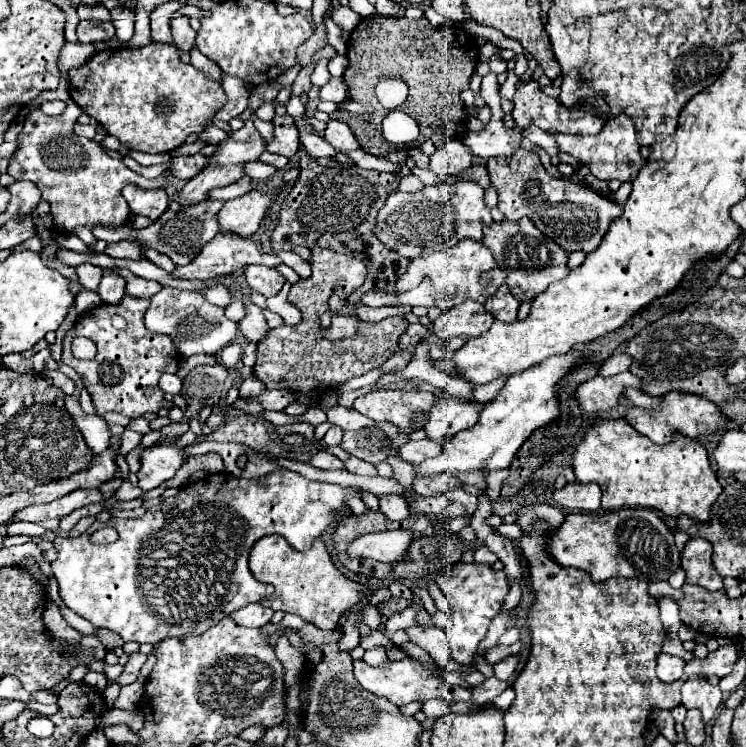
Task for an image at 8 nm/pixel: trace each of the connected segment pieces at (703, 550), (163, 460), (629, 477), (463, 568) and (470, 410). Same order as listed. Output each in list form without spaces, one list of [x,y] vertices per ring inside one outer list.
[[[690,539],[682,553],[682,569],[686,571],[686,583],[700,585],[708,591],[720,591],[722,579],[712,567],[712,545],[704,539]]]
[[[154,445],[142,453],[142,467],[138,471],[138,487],[150,491],[172,479],[184,463],[184,449],[176,445]]]
[[[596,419],[596,427],[578,445],[572,467],[578,481],[598,483],[602,487],[604,511],[646,507],[668,517],[688,515],[698,523],[706,523],[712,503],[722,493],[722,485],[710,469],[708,453],[700,441],[678,435],[668,445],[656,445],[640,435],[626,419]]]
[[[458,563],[452,571],[444,571],[436,575],[436,583],[442,587],[444,597],[450,603],[450,619],[452,627],[446,631],[450,641],[450,655],[460,665],[472,665],[478,657],[478,645],[486,637],[488,623],[494,615],[500,613],[502,603],[508,595],[508,579],[504,571],[494,571],[492,565],[486,563]]]
[[[444,395],[430,409],[430,421],[426,425],[428,439],[442,441],[448,435],[456,435],[478,421],[482,405],[474,401],[464,401],[452,395]]]

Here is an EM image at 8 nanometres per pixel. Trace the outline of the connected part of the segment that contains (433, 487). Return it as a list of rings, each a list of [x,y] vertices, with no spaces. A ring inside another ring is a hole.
[[[414,465],[414,491],[418,495],[438,495],[438,493],[446,493],[448,489],[458,488],[461,484],[457,477],[448,475],[420,475],[416,471],[418,465]]]

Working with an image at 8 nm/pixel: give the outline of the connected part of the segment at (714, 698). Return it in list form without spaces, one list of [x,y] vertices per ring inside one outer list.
[[[692,675],[682,685],[682,705],[686,709],[702,711],[704,723],[708,723],[716,717],[722,701],[724,701],[724,697],[722,697],[720,687],[710,685],[704,675]]]

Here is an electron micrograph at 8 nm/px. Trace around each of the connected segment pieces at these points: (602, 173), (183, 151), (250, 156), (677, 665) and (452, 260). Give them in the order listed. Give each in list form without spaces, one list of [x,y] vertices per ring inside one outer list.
[[[616,115],[608,119],[608,123],[598,135],[566,135],[566,133],[556,135],[556,131],[548,131],[548,133],[554,137],[558,151],[576,157],[580,165],[588,167],[592,175],[604,181],[610,181],[610,179],[618,179],[622,183],[632,181],[638,175],[638,167],[644,165],[644,159],[640,155],[640,145],[636,141],[634,123],[632,119],[628,119],[628,115]]]
[[[197,140],[192,144],[184,144],[180,146],[178,149],[172,150],[169,153],[172,157],[177,157],[178,155],[194,155],[202,148],[204,148],[207,144],[201,140]]]
[[[246,119],[244,127],[238,129],[238,131],[232,131],[228,135],[228,139],[224,143],[220,143],[220,151],[216,155],[212,155],[212,161],[208,165],[208,169],[204,169],[202,173],[198,173],[196,177],[192,177],[184,189],[178,193],[178,203],[182,205],[196,205],[196,203],[202,203],[204,199],[208,199],[208,193],[212,189],[218,189],[218,187],[226,187],[226,185],[232,185],[236,183],[244,171],[242,171],[242,163],[248,163],[248,161],[256,161],[260,157],[260,153],[264,151],[266,143],[262,139],[262,135],[256,131],[252,119]]]
[[[662,653],[660,659],[656,659],[656,675],[658,675],[660,681],[664,681],[664,683],[672,683],[672,681],[676,681],[676,679],[682,677],[682,669],[684,669],[684,665],[686,665],[684,659]]]
[[[470,239],[460,241],[456,247],[440,251],[440,253],[430,253],[420,259],[414,259],[406,273],[398,277],[396,281],[396,291],[408,291],[412,287],[418,287],[422,281],[428,281],[434,287],[434,301],[442,311],[448,311],[456,305],[460,305],[466,299],[474,299],[478,303],[484,303],[488,297],[492,297],[502,283],[506,283],[504,271],[498,267],[496,259],[484,247],[482,243],[474,243]]]

